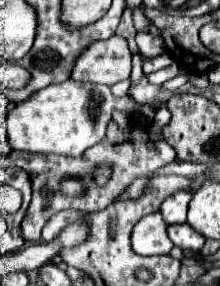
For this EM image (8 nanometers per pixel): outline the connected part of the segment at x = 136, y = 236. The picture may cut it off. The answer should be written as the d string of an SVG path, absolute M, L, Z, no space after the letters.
M160 211L144 215L132 231L132 249L138 255L168 255L174 243L166 235L166 221Z

